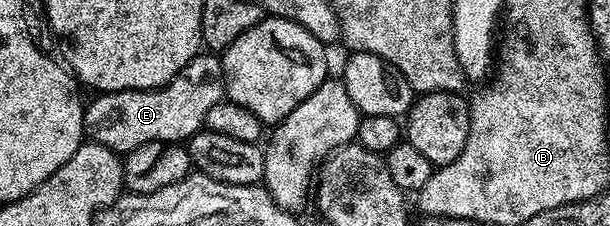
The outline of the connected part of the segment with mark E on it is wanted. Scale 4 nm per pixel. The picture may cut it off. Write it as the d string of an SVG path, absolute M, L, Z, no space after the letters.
M198 55L162 89L127 89L95 97L97 98L92 103L90 101L85 106L85 136L97 145L127 155L134 151L134 147L142 147L142 143L184 143L199 133L206 119L206 111L210 111L214 103L225 100L224 72L219 56Z

